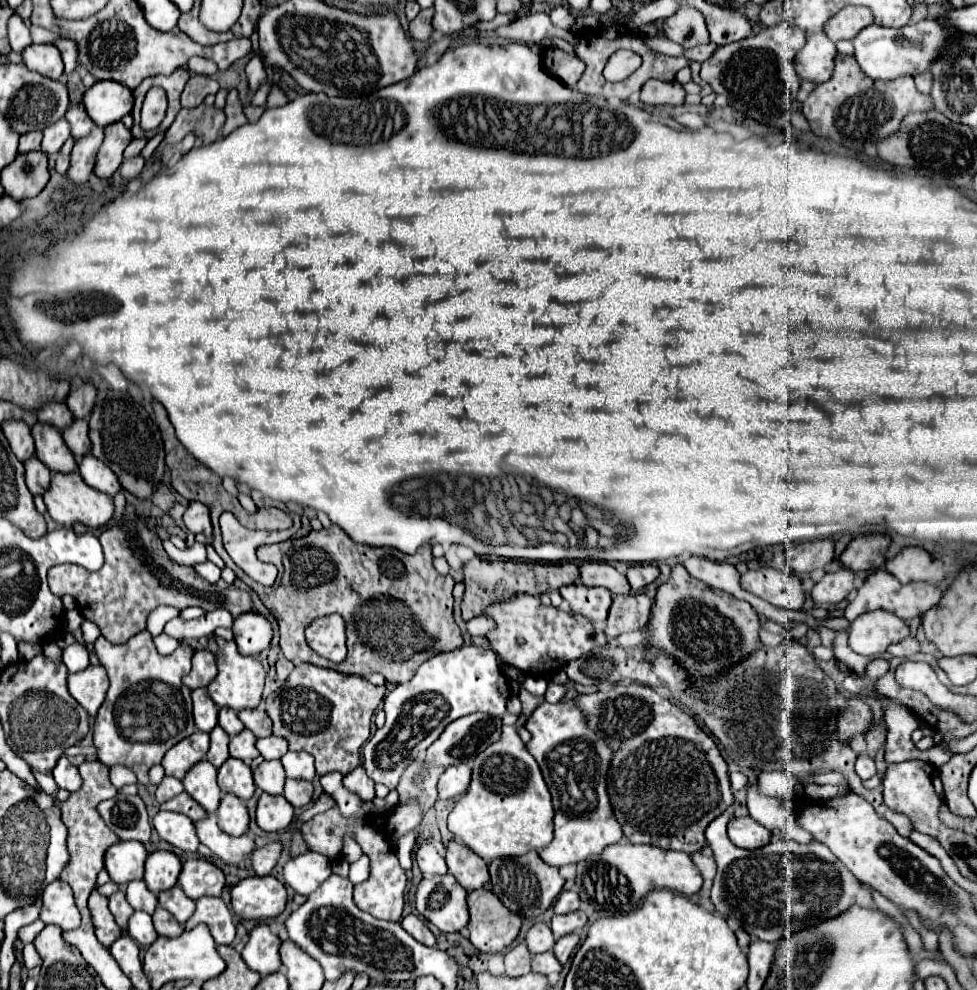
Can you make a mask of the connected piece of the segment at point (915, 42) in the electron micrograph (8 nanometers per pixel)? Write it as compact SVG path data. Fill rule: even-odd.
M922 20L914 26L902 28L888 28L888 26L866 26L858 32L854 42L854 56L862 72L874 80L894 80L898 76L914 76L930 68L934 58L940 56L942 48L948 46L948 38L944 30L934 20Z

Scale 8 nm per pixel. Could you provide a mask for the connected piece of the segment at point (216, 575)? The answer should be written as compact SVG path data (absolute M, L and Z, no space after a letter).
M206 560L206 562L202 562L202 564L196 564L194 570L196 570L204 580L208 580L208 582L212 582L212 584L216 584L216 582L220 580L220 568L218 568L216 564L212 564L210 560Z

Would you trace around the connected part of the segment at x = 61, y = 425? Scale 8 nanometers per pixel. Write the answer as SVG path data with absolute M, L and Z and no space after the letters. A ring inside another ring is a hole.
M48 402L36 414L38 414L38 422L52 424L58 430L64 430L66 426L70 426L74 422L74 416L70 414L70 410L68 410L68 406L64 402Z

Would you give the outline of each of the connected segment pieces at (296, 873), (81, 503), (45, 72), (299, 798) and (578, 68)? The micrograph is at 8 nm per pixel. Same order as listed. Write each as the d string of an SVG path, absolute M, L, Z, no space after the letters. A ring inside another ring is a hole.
M306 852L286 862L284 866L284 880L286 884L298 892L298 894L312 894L328 876L330 870L330 858L322 856L318 852Z
M74 472L74 474L52 474L50 488L44 494L44 504L48 508L48 514L60 526L72 526L74 522L82 522L86 528L96 530L96 528L106 526L110 522L110 518L114 516L112 496L108 496L96 488L90 488L78 472Z
M30 44L24 52L24 64L28 70L38 72L46 78L58 80L64 72L64 64L60 58L60 52L52 44Z
M286 780L284 786L284 798L294 806L294 808L304 808L312 800L312 782L308 780Z
M554 48L552 66L550 66L552 76L556 76L560 82L564 82L566 86L572 88L580 80L582 72L584 72L584 62L576 54Z

